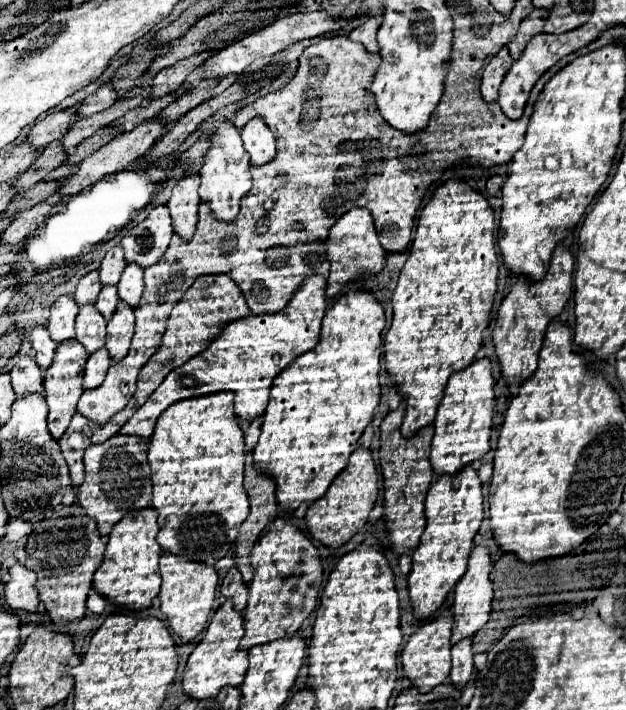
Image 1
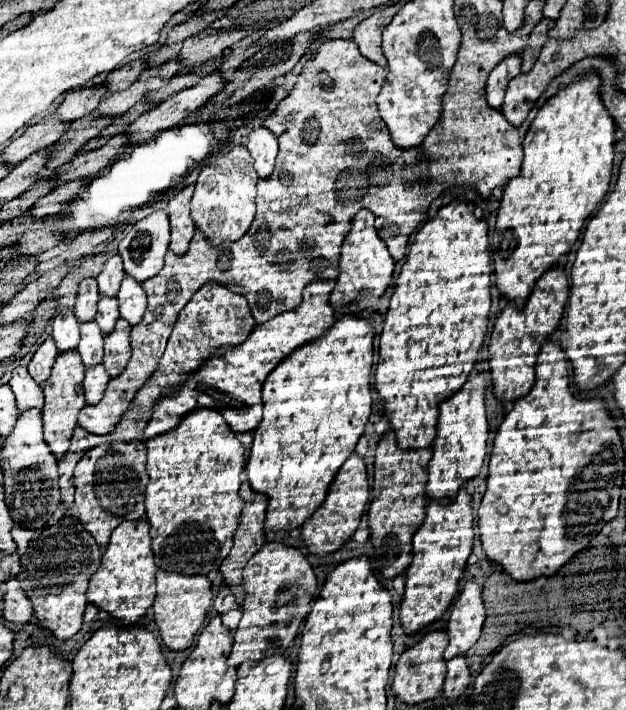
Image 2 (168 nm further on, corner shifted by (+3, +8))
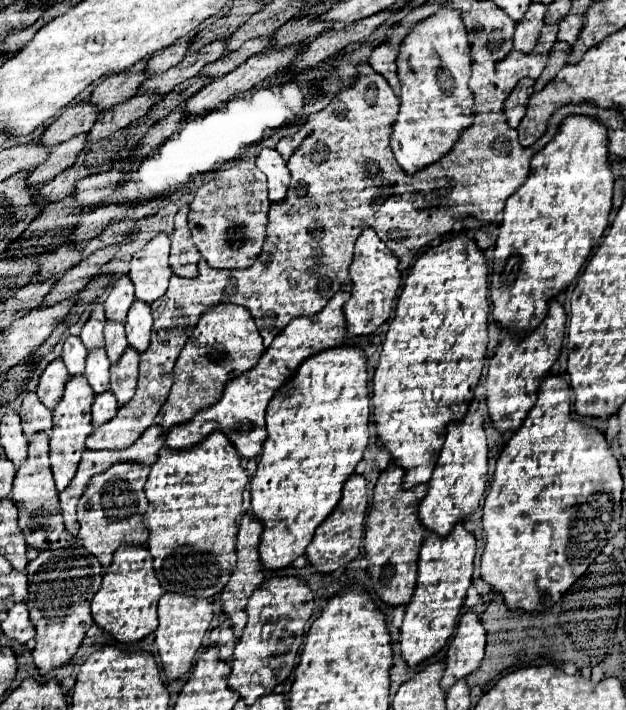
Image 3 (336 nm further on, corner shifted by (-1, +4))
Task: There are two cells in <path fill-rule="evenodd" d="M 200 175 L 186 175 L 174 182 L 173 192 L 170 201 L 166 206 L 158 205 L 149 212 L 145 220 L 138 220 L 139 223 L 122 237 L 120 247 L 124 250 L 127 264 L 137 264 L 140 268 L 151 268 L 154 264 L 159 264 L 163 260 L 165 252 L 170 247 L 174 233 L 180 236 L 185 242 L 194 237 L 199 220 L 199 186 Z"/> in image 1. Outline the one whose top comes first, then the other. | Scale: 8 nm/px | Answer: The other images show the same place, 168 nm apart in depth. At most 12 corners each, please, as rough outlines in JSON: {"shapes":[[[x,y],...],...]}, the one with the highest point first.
{"shapes":[[[200,175],[174,182],[166,204],[173,231],[185,242],[198,225]],[[158,205],[122,237],[127,264],[151,268],[174,235],[166,206]]]}

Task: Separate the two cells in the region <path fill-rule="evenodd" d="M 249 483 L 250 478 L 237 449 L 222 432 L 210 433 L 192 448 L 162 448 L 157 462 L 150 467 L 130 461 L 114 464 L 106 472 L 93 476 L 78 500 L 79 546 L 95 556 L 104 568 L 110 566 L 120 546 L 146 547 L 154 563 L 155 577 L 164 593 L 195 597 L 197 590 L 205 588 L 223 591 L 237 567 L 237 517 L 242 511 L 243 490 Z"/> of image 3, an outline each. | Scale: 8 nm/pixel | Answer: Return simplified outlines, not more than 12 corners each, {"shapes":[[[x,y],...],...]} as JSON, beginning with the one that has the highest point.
{"shapes":[[[225,433],[159,451],[146,549],[164,593],[223,591],[250,478]],[[148,465],[96,474],[78,500],[79,546],[107,568],[146,547]]]}

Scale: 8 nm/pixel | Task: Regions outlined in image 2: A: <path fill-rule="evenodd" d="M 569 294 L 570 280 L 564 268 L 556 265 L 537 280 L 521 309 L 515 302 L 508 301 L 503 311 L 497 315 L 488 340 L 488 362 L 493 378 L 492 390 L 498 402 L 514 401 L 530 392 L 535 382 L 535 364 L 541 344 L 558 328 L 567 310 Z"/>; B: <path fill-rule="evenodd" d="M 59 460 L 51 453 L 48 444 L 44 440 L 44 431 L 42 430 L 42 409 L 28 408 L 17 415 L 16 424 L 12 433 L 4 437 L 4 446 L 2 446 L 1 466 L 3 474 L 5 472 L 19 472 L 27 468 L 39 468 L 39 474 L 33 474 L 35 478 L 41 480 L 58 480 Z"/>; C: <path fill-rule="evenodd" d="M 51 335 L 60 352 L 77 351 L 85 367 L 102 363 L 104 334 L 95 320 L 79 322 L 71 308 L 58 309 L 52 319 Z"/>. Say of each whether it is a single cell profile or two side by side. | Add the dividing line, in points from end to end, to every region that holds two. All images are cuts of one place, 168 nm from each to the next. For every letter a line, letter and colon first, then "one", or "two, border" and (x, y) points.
A: one
B: one
C: two, border (80, 323), (79, 341), (76, 350)

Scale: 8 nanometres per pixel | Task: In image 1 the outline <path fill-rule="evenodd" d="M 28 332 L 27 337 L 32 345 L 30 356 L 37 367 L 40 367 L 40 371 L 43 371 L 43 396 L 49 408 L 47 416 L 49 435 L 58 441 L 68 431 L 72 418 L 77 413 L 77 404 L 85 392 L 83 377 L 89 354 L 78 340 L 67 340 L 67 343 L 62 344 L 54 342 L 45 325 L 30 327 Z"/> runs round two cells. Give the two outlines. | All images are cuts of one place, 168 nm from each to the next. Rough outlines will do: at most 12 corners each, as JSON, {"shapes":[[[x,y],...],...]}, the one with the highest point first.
{"shapes":[[[45,325],[30,327],[30,356],[40,371],[52,365],[59,344]],[[78,340],[58,345],[43,371],[53,440],[68,431],[85,392],[88,357]]]}

